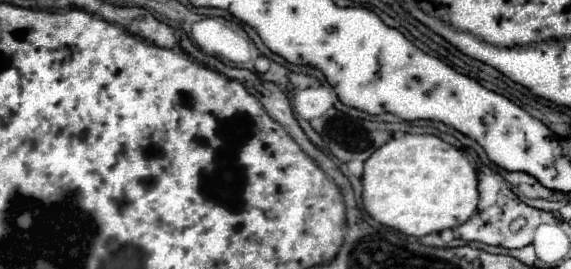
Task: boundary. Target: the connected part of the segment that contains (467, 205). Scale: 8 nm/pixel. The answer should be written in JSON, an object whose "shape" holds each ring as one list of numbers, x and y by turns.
{"shape":[[404,134,380,146,366,162,362,202,380,224,406,236,428,236,464,224,478,210,478,178,464,154,430,134]]}

